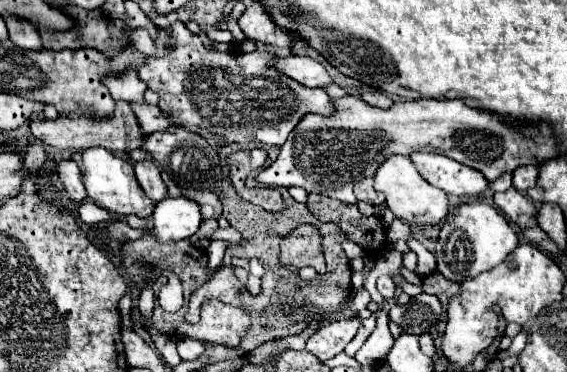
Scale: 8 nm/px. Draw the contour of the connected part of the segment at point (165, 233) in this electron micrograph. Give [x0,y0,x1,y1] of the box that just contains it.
[150,197,202,243]

